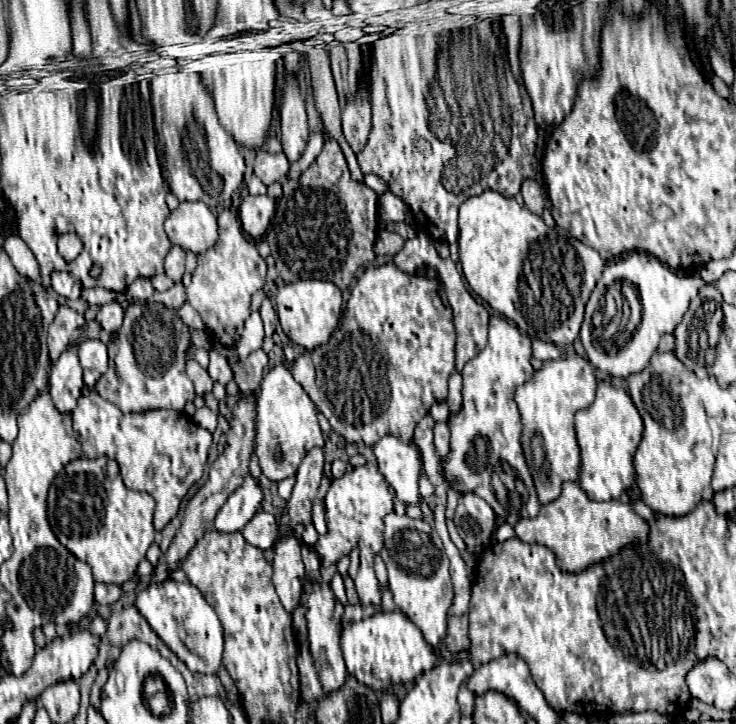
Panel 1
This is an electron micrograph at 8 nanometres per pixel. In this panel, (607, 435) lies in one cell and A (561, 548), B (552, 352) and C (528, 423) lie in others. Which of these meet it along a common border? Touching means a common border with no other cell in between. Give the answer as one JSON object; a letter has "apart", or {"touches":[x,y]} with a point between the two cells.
{"A":{"touches":[594,500]},"B":"apart","C":{"touches":[575,431]}}

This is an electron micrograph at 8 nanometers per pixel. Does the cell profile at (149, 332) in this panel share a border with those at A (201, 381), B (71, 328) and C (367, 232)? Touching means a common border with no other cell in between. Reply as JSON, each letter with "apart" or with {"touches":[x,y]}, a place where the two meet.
{"A":{"touches":[187,374]},"B":"apart","C":"apart"}

